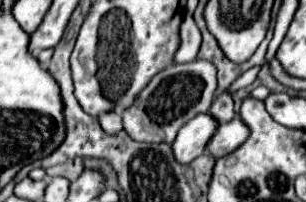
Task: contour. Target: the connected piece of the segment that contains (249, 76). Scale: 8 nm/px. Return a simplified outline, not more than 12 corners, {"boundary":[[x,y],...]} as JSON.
{"boundary":[[261,65],[245,71],[227,91],[233,93],[251,85]]}

